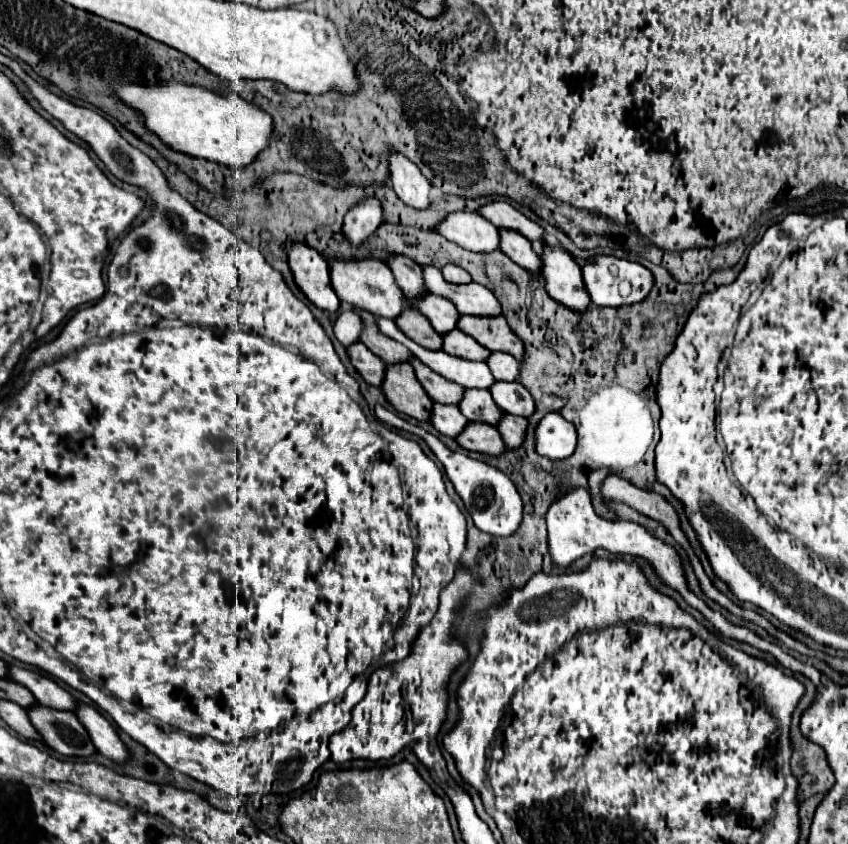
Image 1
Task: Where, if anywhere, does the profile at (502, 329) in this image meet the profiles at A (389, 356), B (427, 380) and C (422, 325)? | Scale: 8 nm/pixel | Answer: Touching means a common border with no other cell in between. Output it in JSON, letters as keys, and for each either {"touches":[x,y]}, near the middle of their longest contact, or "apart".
{"A":"apart","B":"apart","C":"apart"}

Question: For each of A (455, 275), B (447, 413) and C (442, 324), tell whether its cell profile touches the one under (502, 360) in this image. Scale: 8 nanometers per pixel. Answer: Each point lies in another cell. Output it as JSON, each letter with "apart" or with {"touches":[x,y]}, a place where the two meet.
{"A":"apart","B":"apart","C":"apart"}

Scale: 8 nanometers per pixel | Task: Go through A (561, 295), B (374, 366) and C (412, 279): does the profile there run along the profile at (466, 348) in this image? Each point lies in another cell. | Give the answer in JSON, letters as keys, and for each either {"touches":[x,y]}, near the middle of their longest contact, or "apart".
{"A":"apart","B":"apart","C":"apart"}

